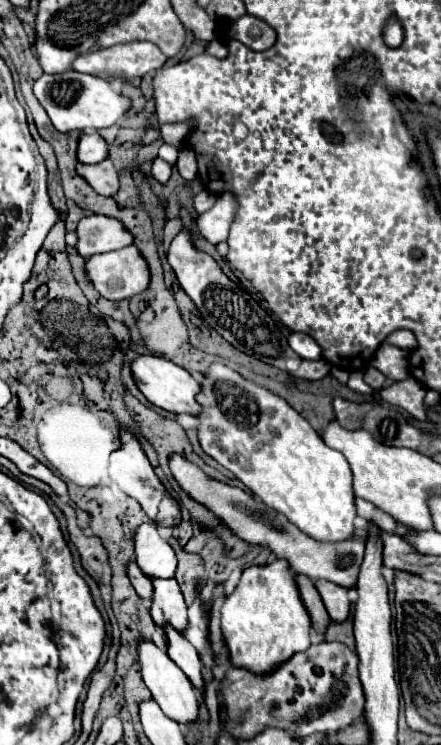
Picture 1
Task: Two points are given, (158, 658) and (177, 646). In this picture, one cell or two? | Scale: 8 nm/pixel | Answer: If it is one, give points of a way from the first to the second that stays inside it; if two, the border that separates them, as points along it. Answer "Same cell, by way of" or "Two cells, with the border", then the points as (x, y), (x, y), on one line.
Two cells, with the border (167, 649), (170, 659), (182, 669), (190, 683), (199, 693)

